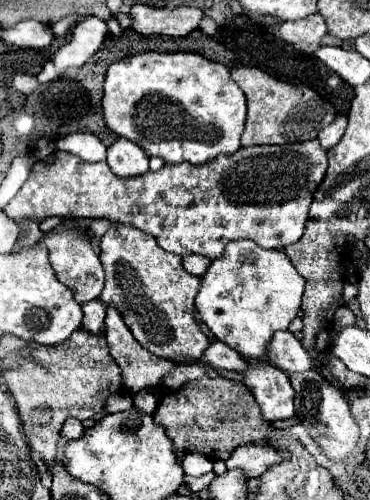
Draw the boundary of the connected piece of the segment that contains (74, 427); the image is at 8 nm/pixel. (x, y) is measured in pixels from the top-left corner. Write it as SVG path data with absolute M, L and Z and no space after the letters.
M68 418L60 430L60 434L66 438L66 440L76 440L84 434L84 426L78 418Z

